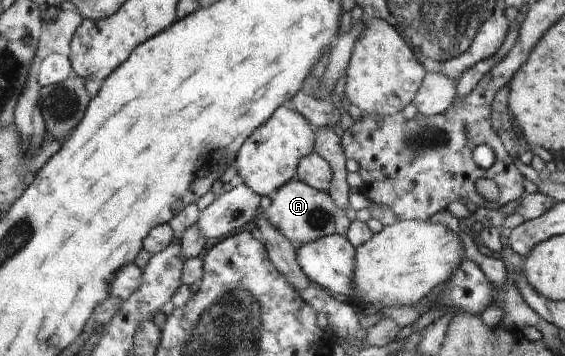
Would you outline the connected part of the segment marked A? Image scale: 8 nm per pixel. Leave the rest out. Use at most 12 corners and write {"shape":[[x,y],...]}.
{"shape":[[293,178],[263,215],[293,244],[333,234],[332,195]]}

